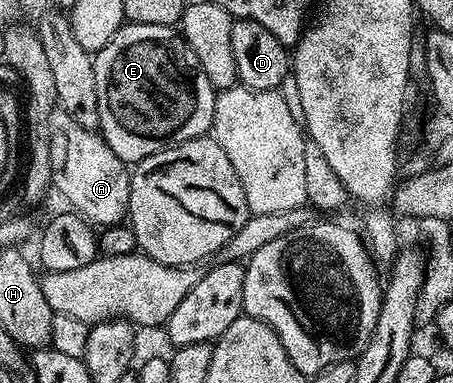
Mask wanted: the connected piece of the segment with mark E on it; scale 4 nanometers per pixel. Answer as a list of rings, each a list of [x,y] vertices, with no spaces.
[[[125,23],[93,56],[95,90],[99,94],[99,135],[126,165],[136,166],[143,158],[204,137],[212,129],[217,92],[207,82],[199,58],[187,46],[176,27]]]

